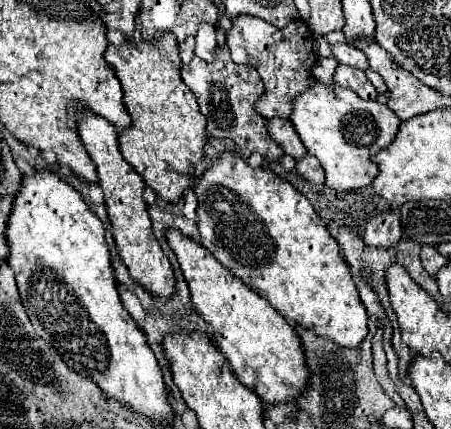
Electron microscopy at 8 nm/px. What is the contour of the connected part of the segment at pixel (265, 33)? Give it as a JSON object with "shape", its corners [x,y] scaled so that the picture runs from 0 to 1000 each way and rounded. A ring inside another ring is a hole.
{"shape":[[[523,40],[514,68],[501,82],[510,128],[523,147],[563,156],[585,189],[585,221],[572,231],[568,254],[585,277],[643,273],[652,231],[674,217],[692,193],[692,152],[701,147],[696,91],[674,49],[652,49],[630,68],[616,68],[568,40]]]}

